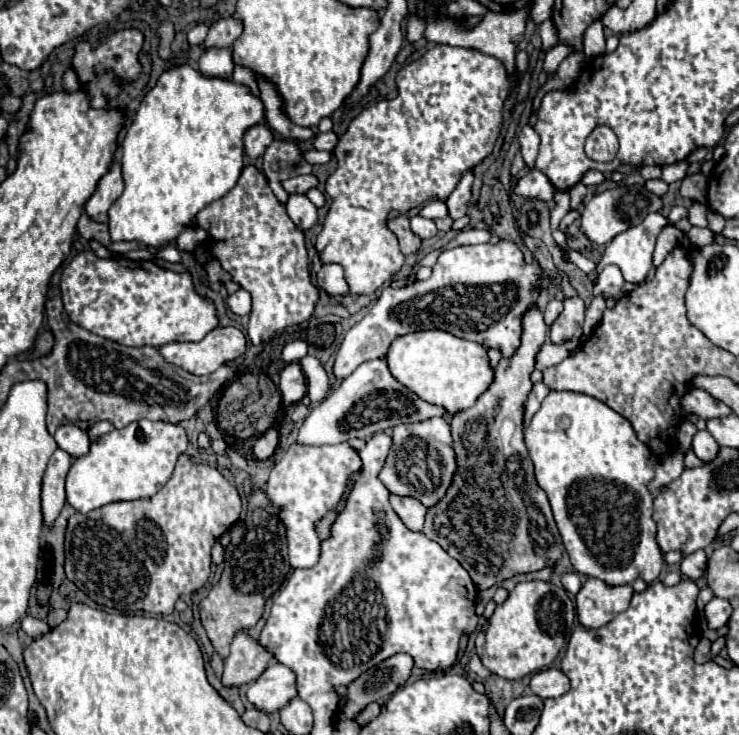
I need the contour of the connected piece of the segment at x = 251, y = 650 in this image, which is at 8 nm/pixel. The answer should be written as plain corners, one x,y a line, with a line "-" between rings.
242,629
236,633
230,647
230,655
226,657
222,683
238,687
256,681
272,661
274,655
246,629

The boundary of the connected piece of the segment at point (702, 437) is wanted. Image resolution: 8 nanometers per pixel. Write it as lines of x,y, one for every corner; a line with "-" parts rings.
698,431
694,441
692,441
692,451
696,453
698,459
702,459
704,463
710,463
718,457
718,443
712,439
712,435
708,435
708,431

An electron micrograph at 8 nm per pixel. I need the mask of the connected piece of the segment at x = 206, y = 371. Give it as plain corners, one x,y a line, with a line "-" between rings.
218,325
202,341
196,341
196,343
194,341
168,343
168,345
160,347
160,353
164,355
164,359
168,363
180,365
184,371
188,371
192,375
210,375
218,367
222,367
224,363
234,361
234,359
238,359
238,357
242,357
246,353
246,335
238,327
222,327
222,325

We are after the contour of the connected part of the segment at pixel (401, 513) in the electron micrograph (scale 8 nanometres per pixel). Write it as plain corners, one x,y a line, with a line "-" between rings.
392,493
390,505
410,531
422,531
424,517
428,511
428,507
422,505
422,501
418,501
416,497
400,497
400,495

